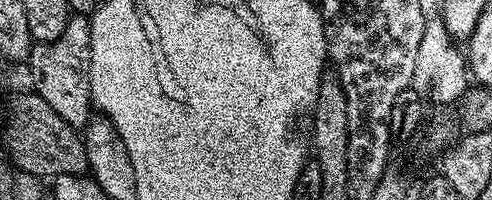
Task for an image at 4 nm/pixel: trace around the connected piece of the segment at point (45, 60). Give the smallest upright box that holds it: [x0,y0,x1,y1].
[28,16,92,128]

